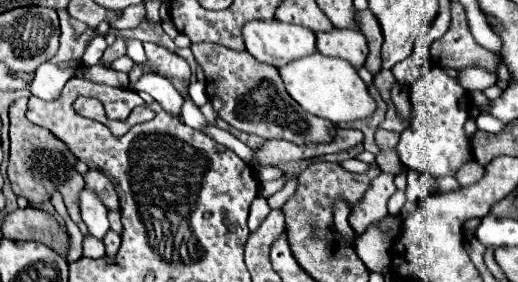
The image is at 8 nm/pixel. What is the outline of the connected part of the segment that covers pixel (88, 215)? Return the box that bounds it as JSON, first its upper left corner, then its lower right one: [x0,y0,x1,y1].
[78,187,110,239]

